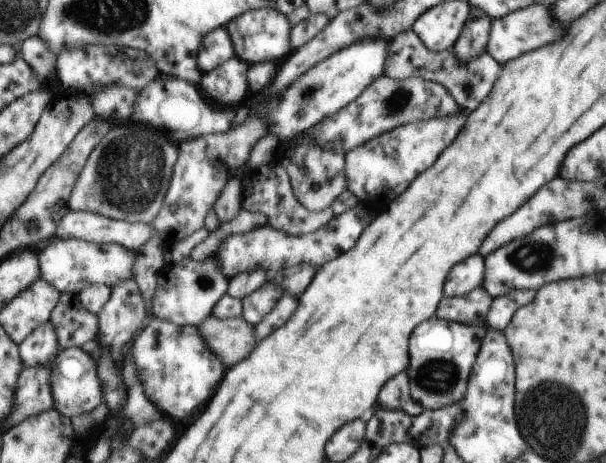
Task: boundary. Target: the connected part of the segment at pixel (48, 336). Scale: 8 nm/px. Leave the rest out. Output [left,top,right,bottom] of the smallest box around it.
[20,321,61,367]

